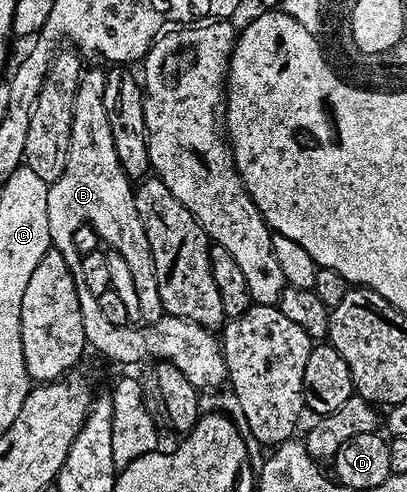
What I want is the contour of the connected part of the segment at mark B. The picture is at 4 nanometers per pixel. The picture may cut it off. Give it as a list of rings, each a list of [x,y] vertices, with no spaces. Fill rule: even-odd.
[[[83,69],[82,79],[76,88],[76,104],[72,108],[72,140],[60,180],[48,185],[48,232],[50,244],[61,254],[72,250],[73,233],[84,225],[91,226],[98,234],[99,243],[119,254],[132,272],[136,297],[140,304],[138,318],[143,323],[154,323],[164,311],[160,304],[160,286],[156,284],[156,264],[148,248],[140,212],[136,212],[135,187],[132,179],[122,170],[112,144],[112,127],[104,113],[104,80],[106,70]]]

